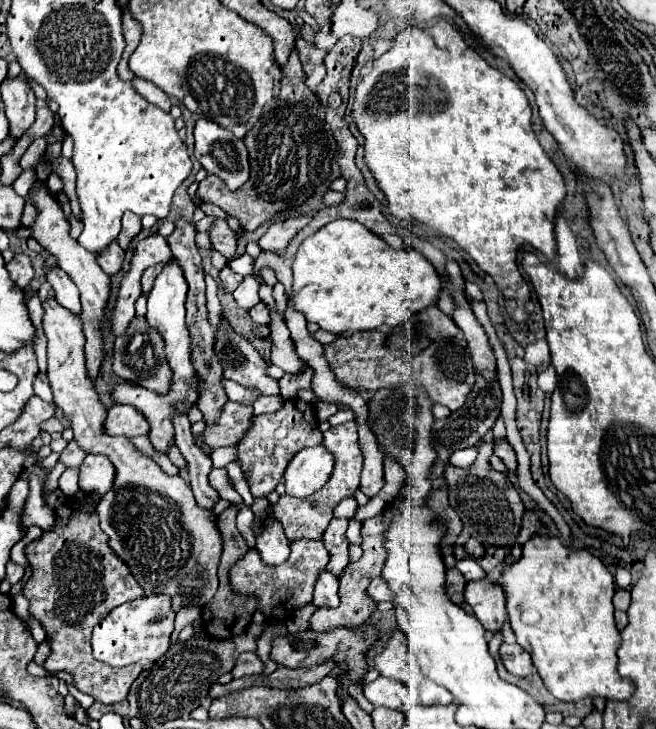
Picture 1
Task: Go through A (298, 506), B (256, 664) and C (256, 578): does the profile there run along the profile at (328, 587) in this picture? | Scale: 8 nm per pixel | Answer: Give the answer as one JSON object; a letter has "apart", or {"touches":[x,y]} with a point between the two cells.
{"A":"apart","B":"apart","C":{"touches":[315,582]}}

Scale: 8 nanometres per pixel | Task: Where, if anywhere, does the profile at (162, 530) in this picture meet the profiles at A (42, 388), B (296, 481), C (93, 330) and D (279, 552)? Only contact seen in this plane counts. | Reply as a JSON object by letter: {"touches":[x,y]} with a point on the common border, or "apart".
{"A":{"touches":[50,387]},"B":"apart","C":{"touches":[83,349]},"D":"apart"}

